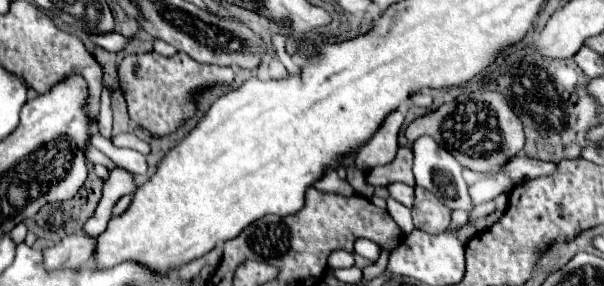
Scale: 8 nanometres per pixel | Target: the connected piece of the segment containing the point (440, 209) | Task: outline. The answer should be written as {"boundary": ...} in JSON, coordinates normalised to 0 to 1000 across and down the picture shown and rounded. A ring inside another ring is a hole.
{"boundary":[[[689,657],[682,762],[685,762],[685,790],[692,804],[712,811],[712,818],[728,818],[742,797],[745,748],[748,748],[748,734],[742,720],[728,713],[728,699],[722,699],[722,685],[715,685],[715,671],[709,671],[702,657]]]}

